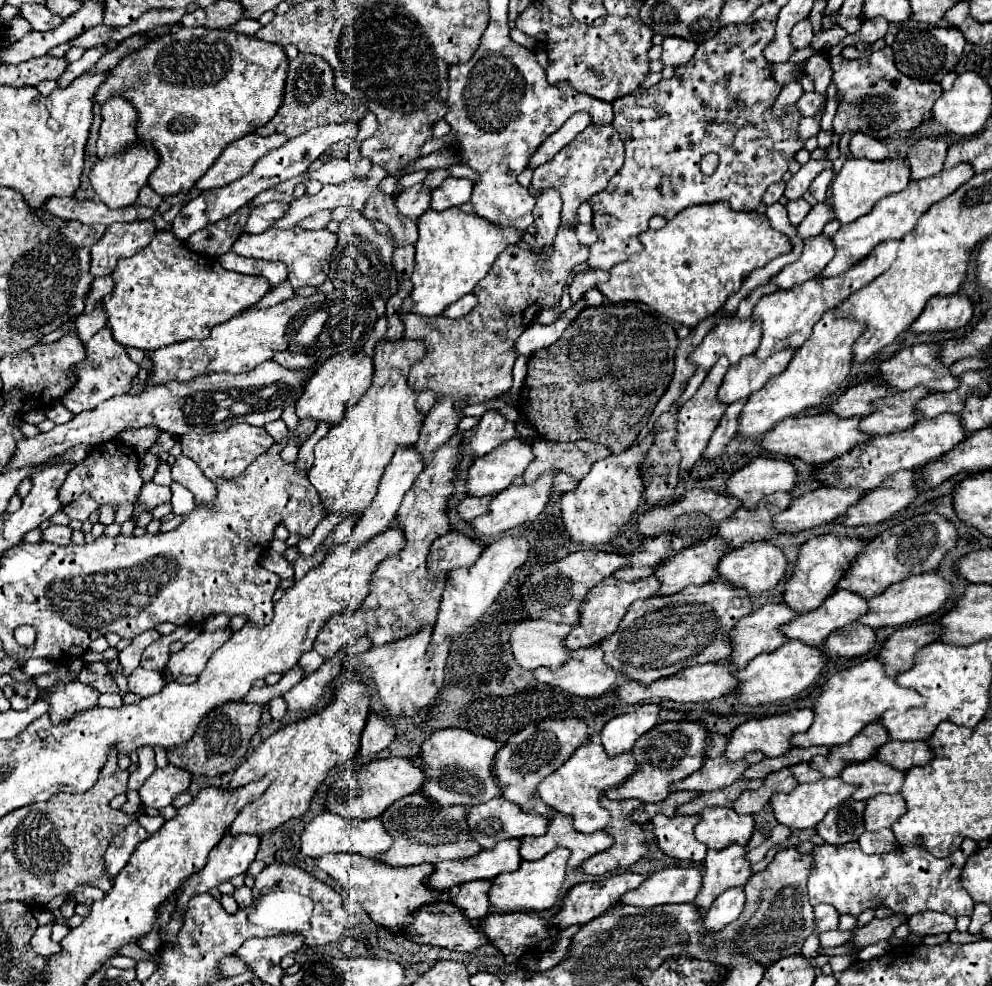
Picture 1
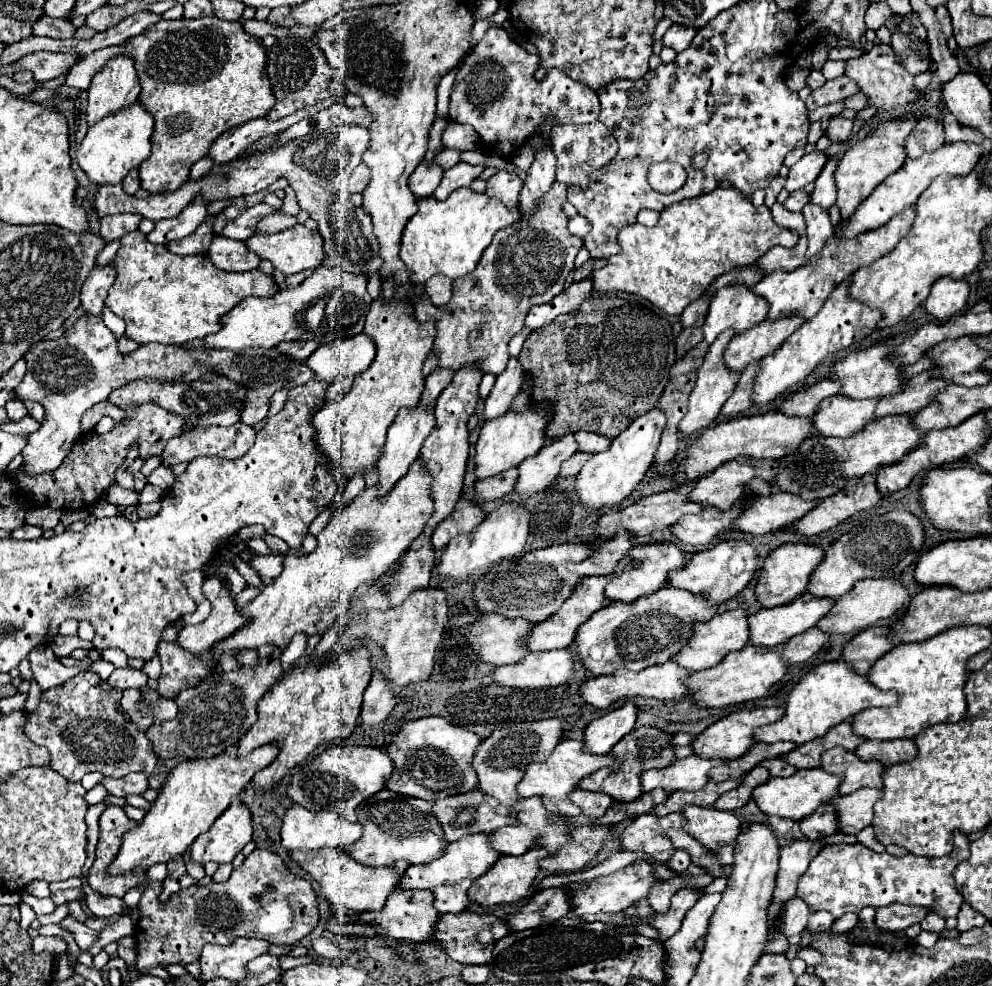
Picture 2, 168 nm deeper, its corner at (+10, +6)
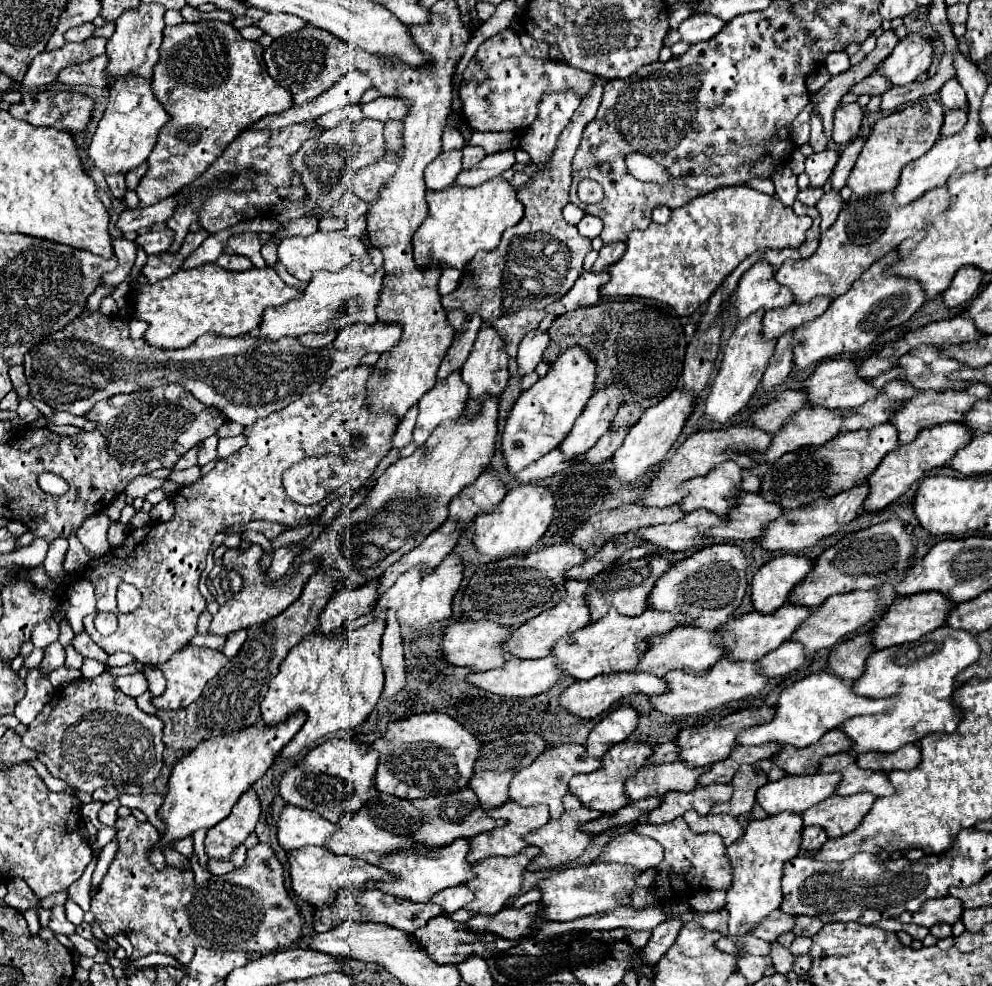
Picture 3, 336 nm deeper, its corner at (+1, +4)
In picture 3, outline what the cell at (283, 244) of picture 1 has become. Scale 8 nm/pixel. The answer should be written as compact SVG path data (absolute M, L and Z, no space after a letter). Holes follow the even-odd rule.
M315 231L309 237L287 237L281 241L281 263L301 281L311 281L319 269L339 271L349 261L347 237L343 231Z

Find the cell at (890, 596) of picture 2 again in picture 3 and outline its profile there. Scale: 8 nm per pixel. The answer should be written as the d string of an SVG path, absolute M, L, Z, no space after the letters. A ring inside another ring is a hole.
M869 589L869 591L851 591L851 593L843 593L843 595L833 595L831 599L827 599L821 607L817 607L813 611L813 615L809 619L805 619L799 627L799 631L795 631L791 635L791 639L799 639L799 643L803 643L807 647L807 653L819 651L821 647L835 647L845 635L857 631L859 627L863 627L865 623L873 621L877 615L877 589Z

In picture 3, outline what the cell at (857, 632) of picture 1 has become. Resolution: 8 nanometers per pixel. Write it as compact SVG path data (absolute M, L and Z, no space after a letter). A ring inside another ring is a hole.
M785 641L779 649L771 651L763 659L759 659L759 665L761 665L763 675L777 677L777 675L787 675L787 673L795 671L797 667L801 667L805 663L805 659L807 659L807 653L801 643Z

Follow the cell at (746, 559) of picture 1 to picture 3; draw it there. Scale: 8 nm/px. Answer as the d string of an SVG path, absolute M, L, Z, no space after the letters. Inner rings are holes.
M717 543L697 551L695 555L675 563L659 583L655 583L655 591L651 591L649 607L659 611L683 611L691 625L703 629L717 629L733 615L733 611L741 605L747 591L747 557L741 547L733 543Z

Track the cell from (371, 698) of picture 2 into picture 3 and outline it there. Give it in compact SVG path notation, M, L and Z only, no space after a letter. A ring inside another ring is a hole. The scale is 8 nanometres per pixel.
M395 611L387 613L387 627L381 645L381 661L385 669L385 689L383 699L395 699L397 693L405 687L405 661L403 661L403 645L399 635L399 623L395 619Z

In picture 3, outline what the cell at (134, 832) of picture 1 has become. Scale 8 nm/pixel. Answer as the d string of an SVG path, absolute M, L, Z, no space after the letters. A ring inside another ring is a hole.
M127 815L119 817L115 827L119 851L99 885L99 893L91 899L91 911L95 919L101 923L101 929L109 937L125 933L131 939L131 959L141 959L151 953L169 953L177 957L183 965L187 965L199 945L219 951L231 951L231 947L239 947L241 951L245 947L251 947L253 951L259 951L259 947L275 947L277 951L289 947L305 935L305 919L297 903L293 901L289 889L285 887L283 865L279 863L275 851L267 843L259 843L257 847L249 849L245 865L241 869L235 869L223 877L213 877L211 881L197 885L193 879L193 871L179 871L175 867L169 867L167 871L157 871L149 863L147 851L160 839L157 829L149 821L139 823L133 815Z

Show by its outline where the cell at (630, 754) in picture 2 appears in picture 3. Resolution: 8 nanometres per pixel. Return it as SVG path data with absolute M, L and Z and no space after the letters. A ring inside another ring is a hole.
M643 741L617 743L615 747L611 747L611 751L607 751L607 755L603 755L603 767L591 775L575 775L575 779L571 779L569 783L569 791L577 795L585 807L591 807L603 813L615 813L623 809L629 801L629 797L625 795L625 781L631 775L635 775L637 769L643 767L651 755L653 755L653 745L649 743L643 743Z

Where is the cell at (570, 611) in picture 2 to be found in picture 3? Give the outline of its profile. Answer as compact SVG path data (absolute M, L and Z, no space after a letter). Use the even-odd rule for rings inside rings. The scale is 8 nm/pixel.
M567 581L567 599L563 599L563 603L559 603L559 607L553 607L551 611L545 611L543 615L523 623L519 629L515 629L511 633L511 637L505 643L507 653L511 653L513 657L519 659L541 659L551 655L553 645L565 637L571 635L573 631L585 627L589 623L589 607L587 607L587 581Z

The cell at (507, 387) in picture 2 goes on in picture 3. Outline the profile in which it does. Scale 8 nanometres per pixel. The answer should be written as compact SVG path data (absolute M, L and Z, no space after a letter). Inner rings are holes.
M539 329L529 331L523 337L523 341L519 343L519 353L517 353L517 375L519 377L535 371L547 343L549 343L549 335L545 331L539 331Z

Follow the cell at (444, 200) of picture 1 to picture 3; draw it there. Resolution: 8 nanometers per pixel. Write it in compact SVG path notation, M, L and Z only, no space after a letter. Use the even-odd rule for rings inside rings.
M501 151L501 153L491 153L485 155L473 169L461 171L455 179L455 183L463 185L463 187L477 187L497 175L501 175L503 171L511 169L515 163L515 155L513 151Z

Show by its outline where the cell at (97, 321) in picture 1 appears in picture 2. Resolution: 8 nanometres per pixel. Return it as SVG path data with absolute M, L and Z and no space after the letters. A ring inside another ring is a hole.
M106 263L106 265L96 265L92 269L92 273L88 275L88 279L82 285L82 307L86 311L86 315L102 315L102 307L104 307L104 299L108 295L110 285L114 283L114 263Z

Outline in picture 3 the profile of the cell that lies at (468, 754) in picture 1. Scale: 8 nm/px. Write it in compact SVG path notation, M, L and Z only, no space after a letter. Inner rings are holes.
M421 713L391 723L373 747L381 753L375 785L381 793L405 799L447 795L469 787L475 759L481 749L477 737L445 713Z

